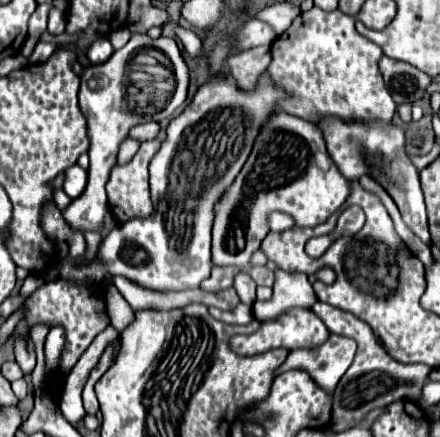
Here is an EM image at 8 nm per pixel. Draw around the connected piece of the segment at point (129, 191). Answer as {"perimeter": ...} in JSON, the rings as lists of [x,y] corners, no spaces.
{"perimeter":[[[144,141],[138,153],[126,165],[114,165],[106,183],[110,211],[118,223],[134,215],[150,215],[150,189],[148,189],[148,163],[158,151],[160,141]]]}

